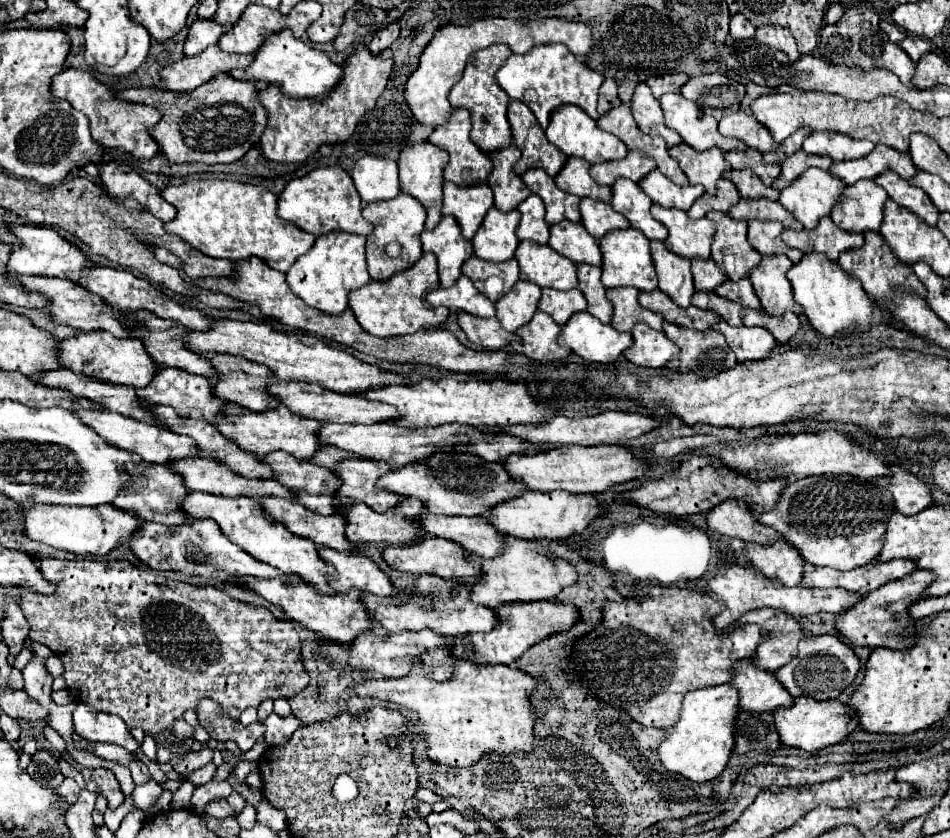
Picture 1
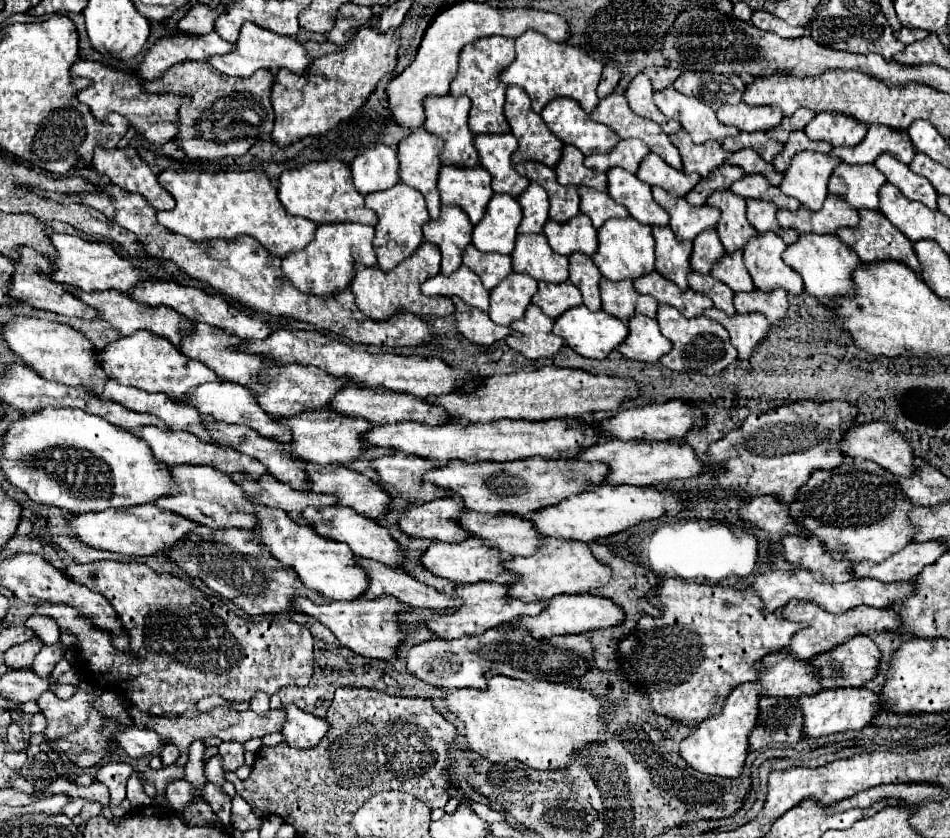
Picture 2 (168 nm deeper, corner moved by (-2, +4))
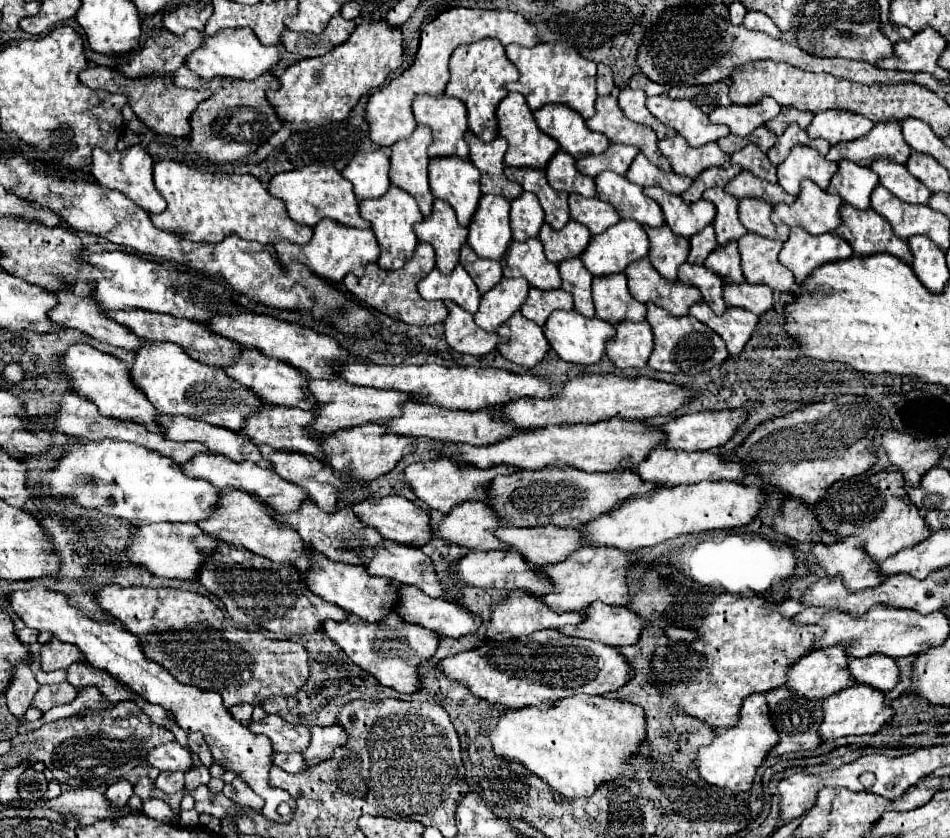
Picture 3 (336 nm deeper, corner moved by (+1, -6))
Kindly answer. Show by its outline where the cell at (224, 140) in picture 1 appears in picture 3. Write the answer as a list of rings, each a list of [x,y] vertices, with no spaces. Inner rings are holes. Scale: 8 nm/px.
[[[181,66],[175,72],[175,84],[181,88],[211,88],[213,96],[197,106],[191,116],[191,148],[205,160],[213,164],[227,164],[239,158],[253,154],[263,142],[275,134],[283,122],[277,116],[275,108],[267,102],[265,92],[271,84],[279,84],[275,76],[269,72],[261,74],[257,80],[237,80],[237,78],[213,78],[203,80],[187,66]]]

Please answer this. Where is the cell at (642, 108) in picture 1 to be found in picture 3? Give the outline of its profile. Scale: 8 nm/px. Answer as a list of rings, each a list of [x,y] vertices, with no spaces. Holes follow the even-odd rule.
[[[623,88],[619,94],[619,106],[623,110],[623,114],[629,120],[635,120],[637,124],[649,126],[655,130],[657,138],[665,138],[667,136],[667,126],[663,126],[645,106],[645,92],[643,90],[633,90],[633,88]]]

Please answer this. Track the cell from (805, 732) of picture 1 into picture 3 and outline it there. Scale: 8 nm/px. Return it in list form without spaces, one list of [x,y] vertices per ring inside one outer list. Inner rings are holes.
[[[855,684],[851,688],[843,688],[837,694],[825,698],[823,712],[825,712],[825,720],[819,728],[819,734],[825,740],[835,740],[843,736],[877,734],[893,716],[893,708],[885,704],[885,694],[881,690],[873,690],[873,686],[867,684]]]

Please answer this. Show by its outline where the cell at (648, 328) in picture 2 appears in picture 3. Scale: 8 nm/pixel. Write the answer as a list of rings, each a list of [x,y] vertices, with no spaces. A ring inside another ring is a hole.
[[[623,320],[615,326],[615,336],[605,344],[609,360],[617,368],[643,368],[653,350],[651,326],[643,322]]]

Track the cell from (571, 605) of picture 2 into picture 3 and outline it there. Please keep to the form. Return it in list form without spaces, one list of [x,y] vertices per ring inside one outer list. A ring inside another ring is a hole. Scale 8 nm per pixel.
[[[595,602],[585,610],[585,620],[575,626],[565,626],[563,634],[621,648],[637,644],[643,626],[647,626],[647,622],[633,610]]]

